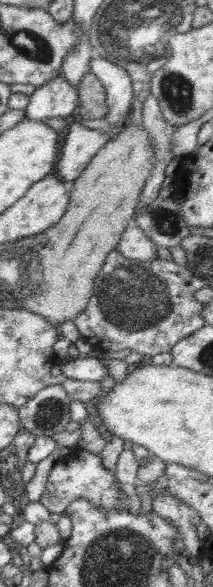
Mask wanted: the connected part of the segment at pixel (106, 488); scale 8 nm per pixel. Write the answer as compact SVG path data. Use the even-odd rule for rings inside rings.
M72 447L56 460L54 467L48 473L47 484L39 501L52 515L63 514L71 501L80 498L90 500L94 507L109 512L126 506L124 501L128 501L117 483L118 480L114 473L104 467L102 454L94 454L80 447Z

